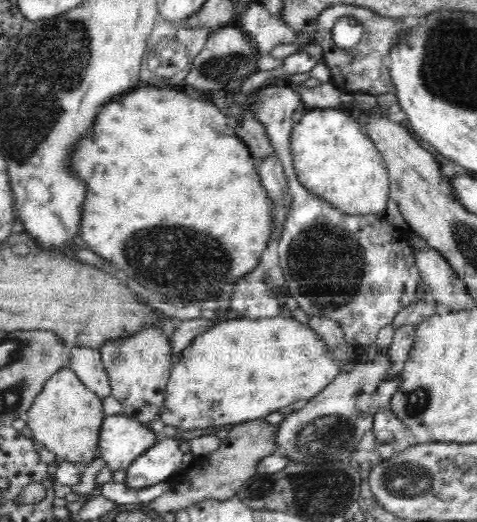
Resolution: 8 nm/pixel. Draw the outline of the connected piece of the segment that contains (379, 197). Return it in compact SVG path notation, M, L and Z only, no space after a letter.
M314 108L308 109L302 119L294 125L290 149L295 174L304 188L348 215L380 214L385 211L389 198L386 163L376 144L362 130L361 123L338 109Z

